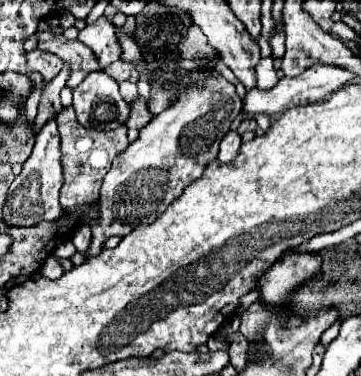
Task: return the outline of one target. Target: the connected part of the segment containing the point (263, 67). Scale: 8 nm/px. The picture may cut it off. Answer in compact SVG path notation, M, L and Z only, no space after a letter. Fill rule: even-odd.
M261 58L257 68L255 68L255 78L257 78L257 88L273 88L277 84L277 74L273 70L273 58Z

